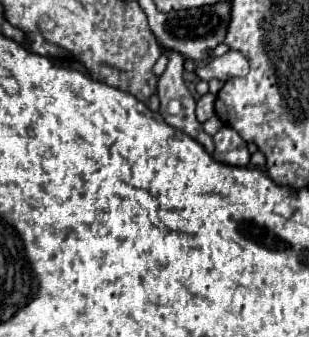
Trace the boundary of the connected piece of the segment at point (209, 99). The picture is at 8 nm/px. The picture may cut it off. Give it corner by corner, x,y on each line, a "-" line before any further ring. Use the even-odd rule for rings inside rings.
211,93
203,95
203,97
197,101
197,119
199,119
199,123
205,123
209,117
215,115
213,103
215,103
215,95
211,95

